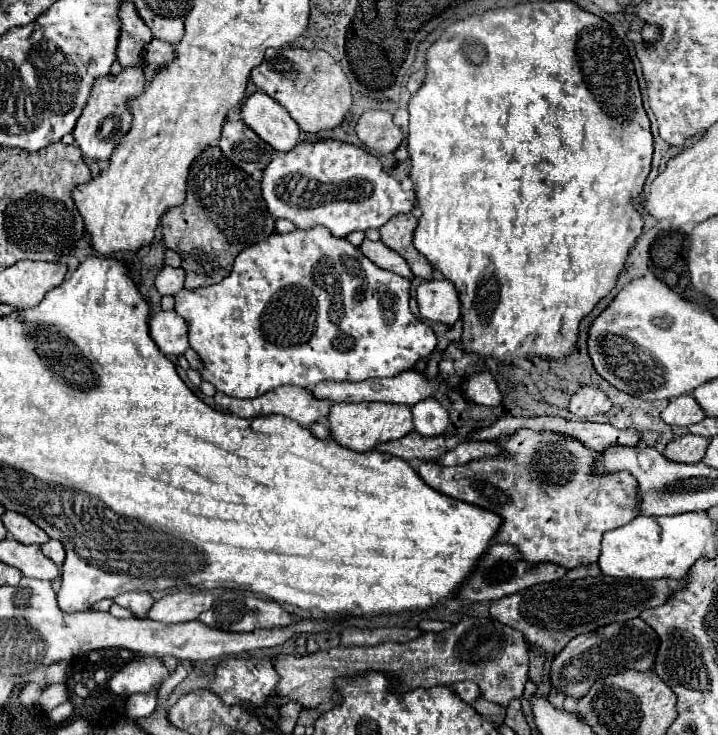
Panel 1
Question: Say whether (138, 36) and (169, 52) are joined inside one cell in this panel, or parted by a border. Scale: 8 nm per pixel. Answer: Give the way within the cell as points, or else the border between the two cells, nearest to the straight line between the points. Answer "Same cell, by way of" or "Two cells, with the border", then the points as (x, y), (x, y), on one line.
Two cells, with the border (144, 70), (147, 69), (147, 61), (145, 61), (145, 49), (146, 46), (149, 45), (149, 43), (151, 43), (151, 41), (154, 38)

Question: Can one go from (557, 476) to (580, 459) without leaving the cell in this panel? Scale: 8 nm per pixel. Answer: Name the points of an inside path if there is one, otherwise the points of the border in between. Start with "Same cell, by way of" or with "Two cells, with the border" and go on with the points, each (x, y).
Same cell, by way of (568, 466)

